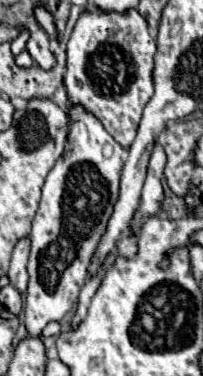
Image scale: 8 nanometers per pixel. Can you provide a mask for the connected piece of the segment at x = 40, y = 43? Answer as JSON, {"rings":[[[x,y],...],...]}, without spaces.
{"rings":[[[37,27],[37,29],[31,33],[31,37],[29,37],[29,41],[27,41],[27,51],[31,53],[31,57],[33,57],[43,69],[51,69],[51,67],[55,65],[55,57],[53,57],[53,53],[49,51],[47,33],[45,33],[41,27]]]}

